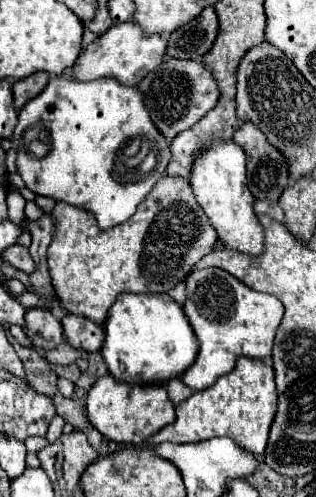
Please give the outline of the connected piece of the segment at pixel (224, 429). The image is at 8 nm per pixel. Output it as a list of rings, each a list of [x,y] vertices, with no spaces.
[[[239,357],[235,369],[229,375],[219,377],[211,387],[193,393],[187,401],[183,401],[177,407],[177,421],[175,423],[163,427],[161,431],[157,431],[151,439],[147,439],[141,445],[120,445],[117,450],[133,447],[143,450],[147,445],[155,445],[155,443],[163,443],[163,441],[171,441],[171,443],[197,443],[197,441],[205,441],[205,439],[211,439],[211,437],[231,437],[241,449],[261,457],[263,451],[265,451],[265,445],[267,445],[267,437],[269,437],[269,429],[271,429],[275,413],[277,413],[277,389],[275,389],[273,367],[267,361],[261,361],[261,359]]]

